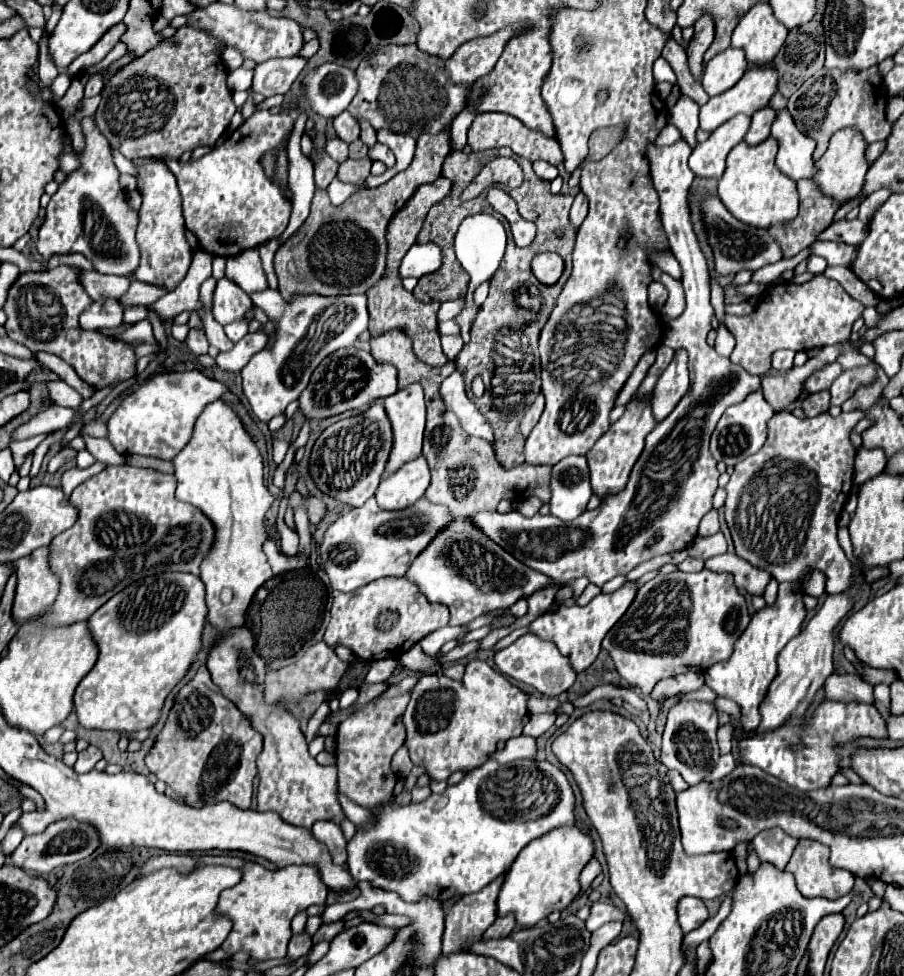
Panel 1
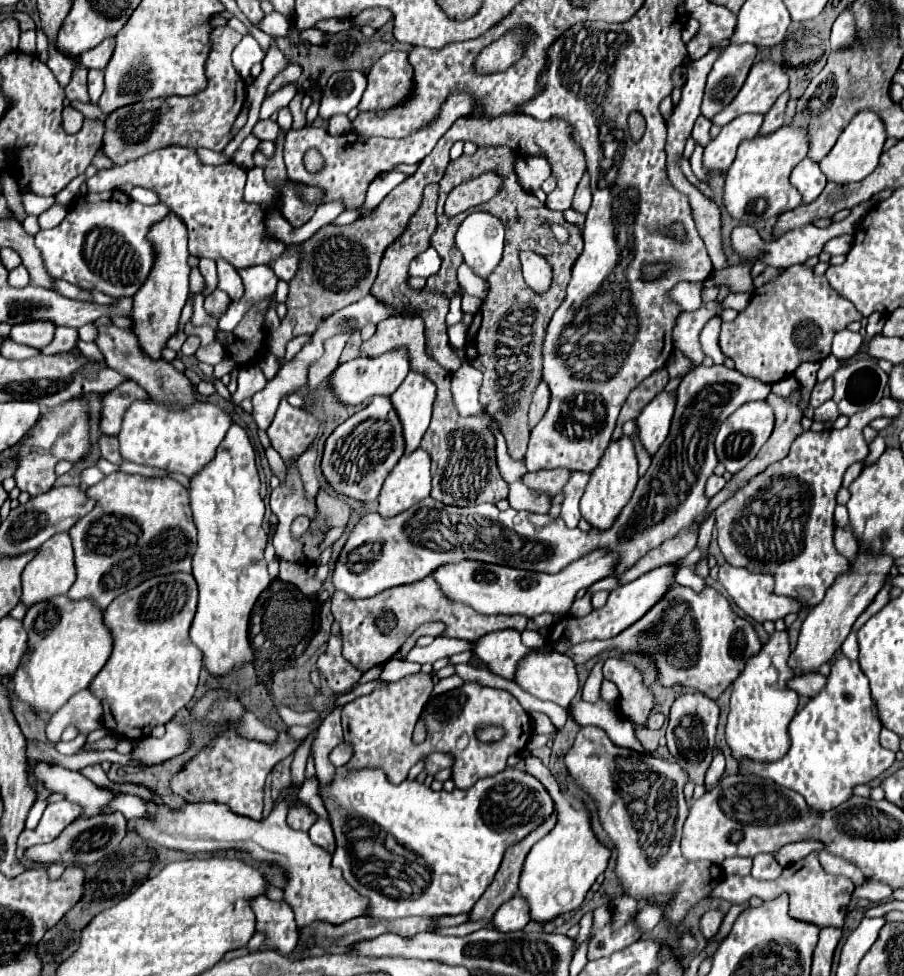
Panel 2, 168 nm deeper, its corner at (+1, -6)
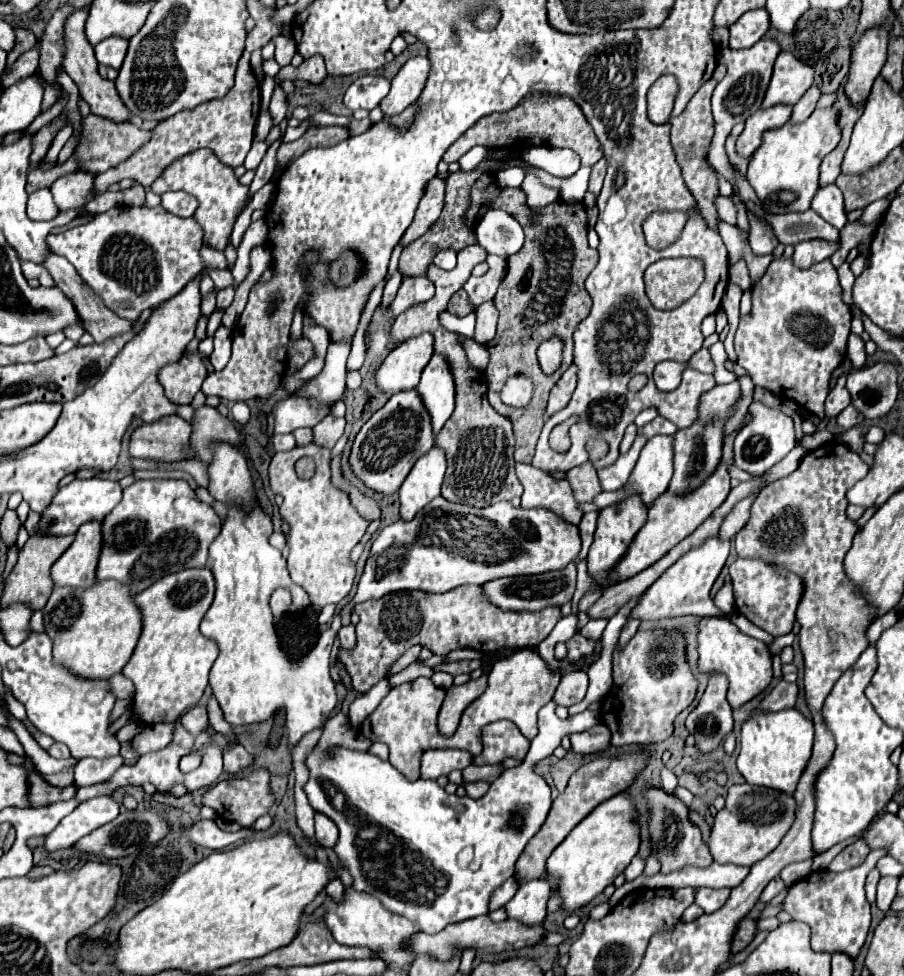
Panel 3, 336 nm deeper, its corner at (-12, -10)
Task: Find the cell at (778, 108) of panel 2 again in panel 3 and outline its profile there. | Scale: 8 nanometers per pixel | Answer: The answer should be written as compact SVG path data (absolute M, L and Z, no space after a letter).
M810 86L808 90L806 90L806 94L794 104L794 114L792 114L792 118L790 118L790 122L802 122L806 116L810 116L812 114L812 110L816 108L816 104L818 104L818 100L820 100L820 88L818 86Z

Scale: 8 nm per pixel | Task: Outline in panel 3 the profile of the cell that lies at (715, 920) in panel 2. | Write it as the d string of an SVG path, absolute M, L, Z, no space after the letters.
M744 918L738 926L738 932L734 936L734 942L732 942L732 950L738 954L742 950L746 950L746 946L754 940L756 936L756 920L752 918Z

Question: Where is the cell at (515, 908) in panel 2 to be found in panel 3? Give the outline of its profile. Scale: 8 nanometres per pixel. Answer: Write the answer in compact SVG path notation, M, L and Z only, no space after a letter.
M528 880L520 884L516 896L506 904L508 918L528 926L538 926L546 918L546 902L550 898L550 884L546 880Z

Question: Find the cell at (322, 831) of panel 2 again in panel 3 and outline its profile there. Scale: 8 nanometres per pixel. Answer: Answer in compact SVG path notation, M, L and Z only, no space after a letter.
M314 814L314 826L316 826L316 838L324 848L332 848L338 840L338 828L336 824L324 816L324 814Z

